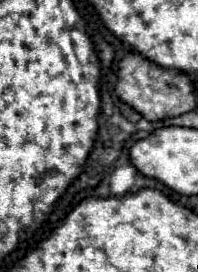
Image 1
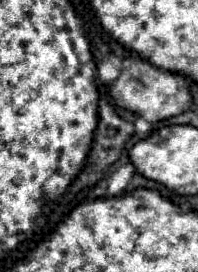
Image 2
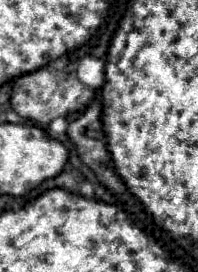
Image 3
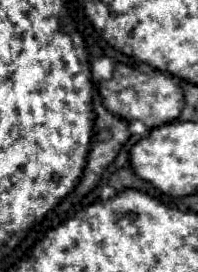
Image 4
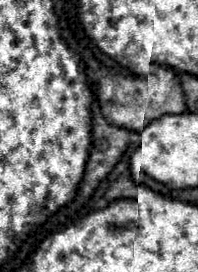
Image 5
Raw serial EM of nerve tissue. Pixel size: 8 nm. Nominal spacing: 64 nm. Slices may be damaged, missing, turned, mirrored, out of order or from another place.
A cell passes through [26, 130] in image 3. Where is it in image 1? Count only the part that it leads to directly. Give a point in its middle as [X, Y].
[188, 161]

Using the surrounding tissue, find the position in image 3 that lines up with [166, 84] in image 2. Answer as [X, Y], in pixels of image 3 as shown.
[31, 84]

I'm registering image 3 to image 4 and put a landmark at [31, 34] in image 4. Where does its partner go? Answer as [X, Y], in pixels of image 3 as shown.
[166, 34]

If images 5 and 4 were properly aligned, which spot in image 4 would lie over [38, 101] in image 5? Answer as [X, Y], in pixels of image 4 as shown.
[39, 93]

